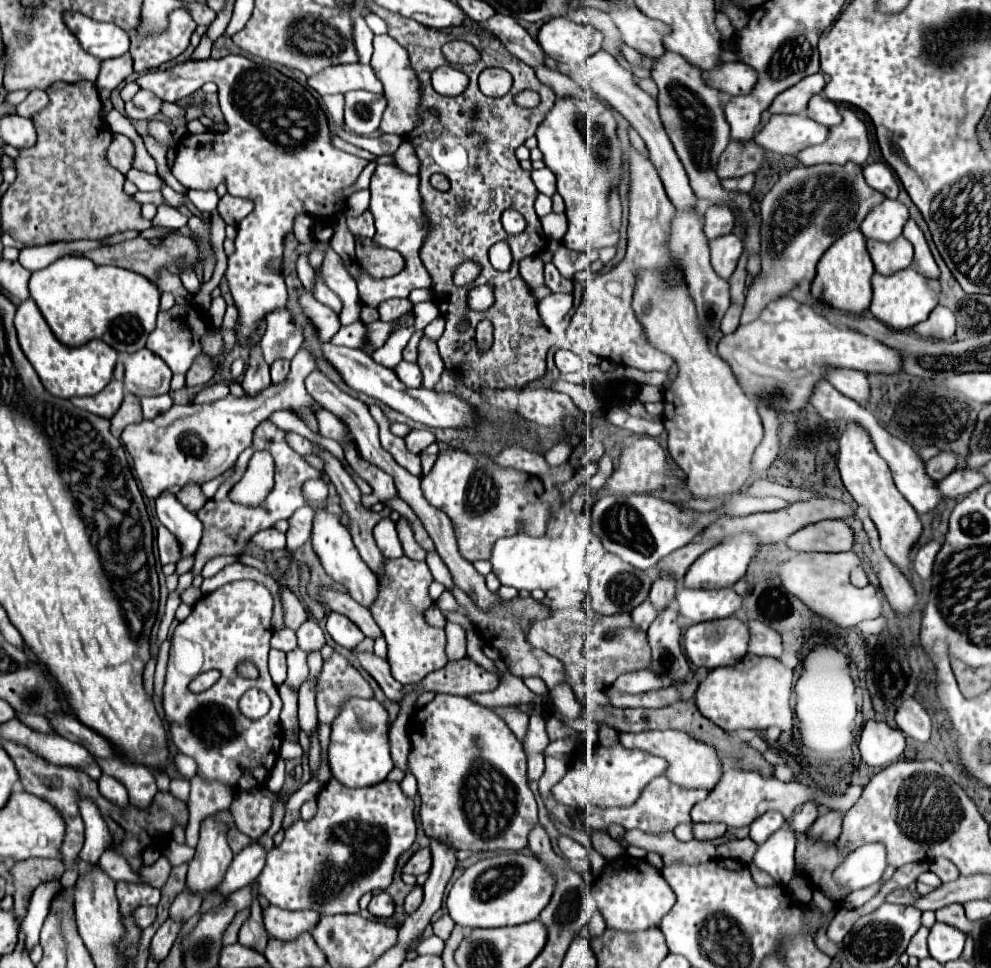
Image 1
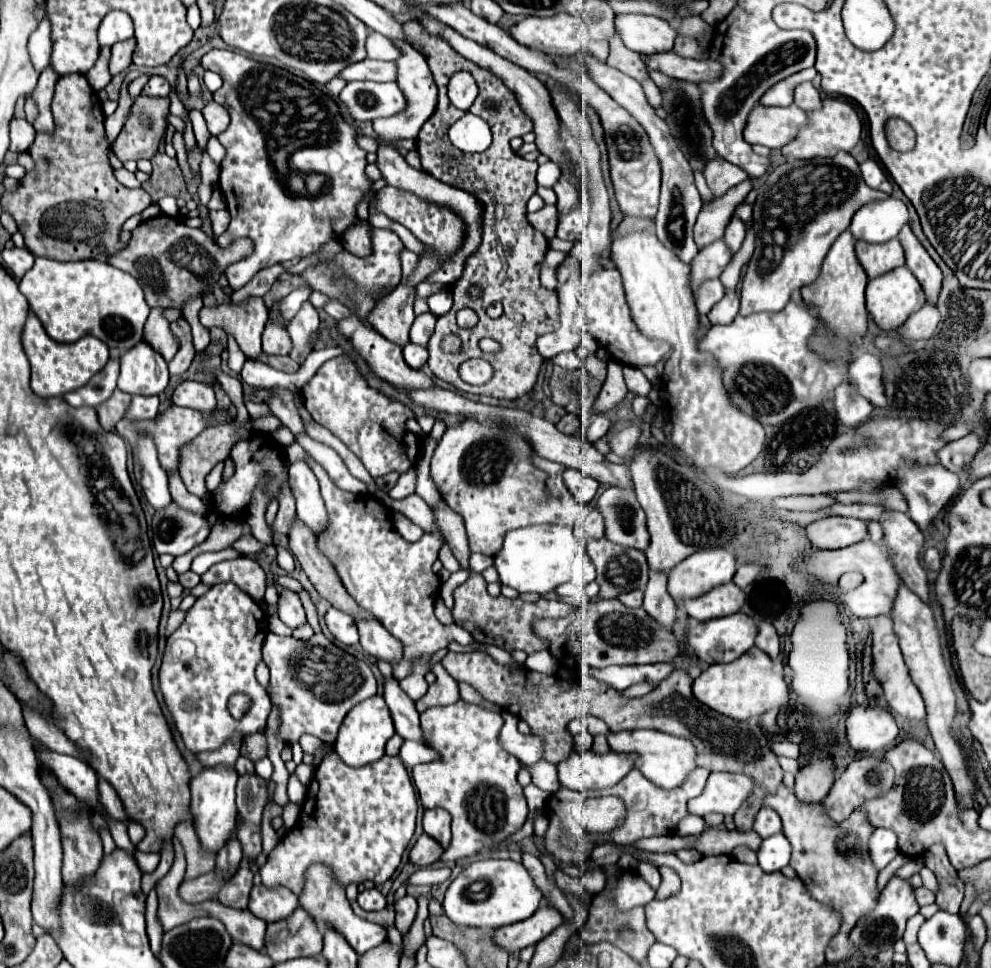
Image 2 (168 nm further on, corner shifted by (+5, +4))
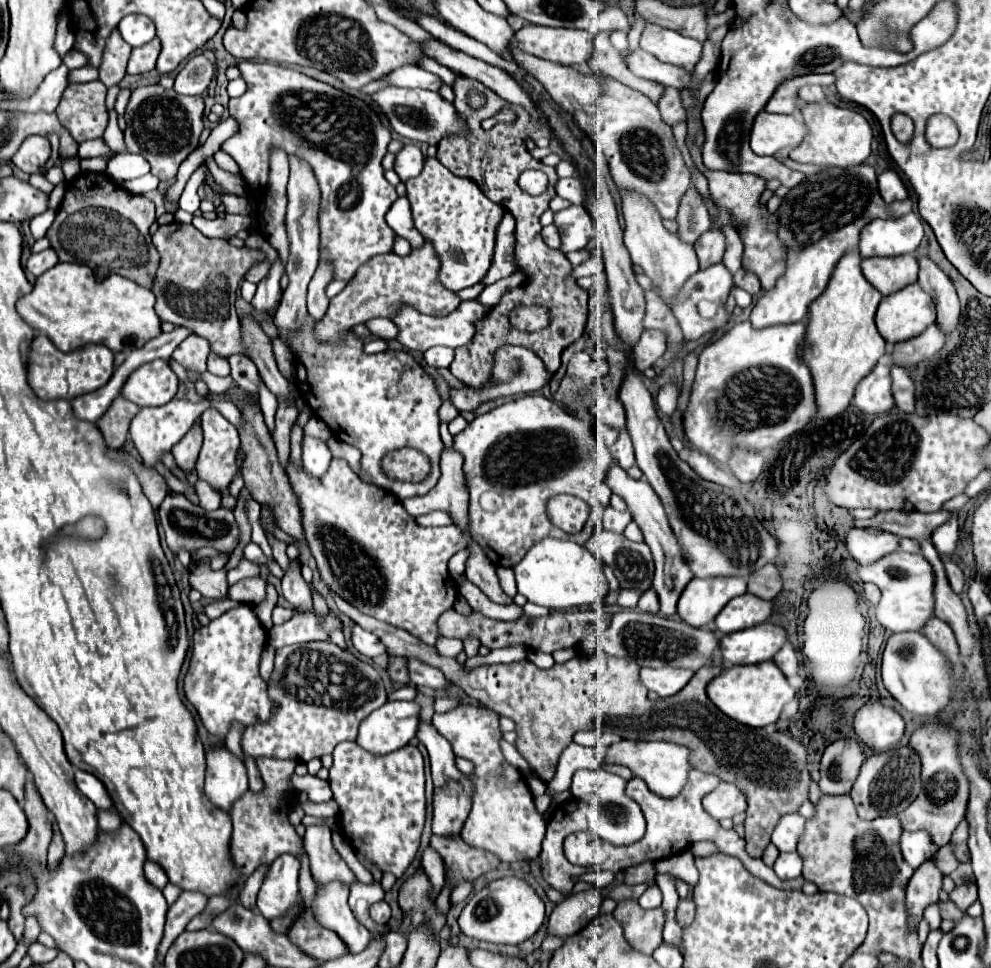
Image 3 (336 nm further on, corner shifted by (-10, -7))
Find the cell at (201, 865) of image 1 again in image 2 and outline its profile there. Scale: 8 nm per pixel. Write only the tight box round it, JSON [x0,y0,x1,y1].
[191,767,237,853]

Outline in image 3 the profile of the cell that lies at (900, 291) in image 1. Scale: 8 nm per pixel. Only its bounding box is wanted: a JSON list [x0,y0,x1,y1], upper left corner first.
[876,284,934,344]

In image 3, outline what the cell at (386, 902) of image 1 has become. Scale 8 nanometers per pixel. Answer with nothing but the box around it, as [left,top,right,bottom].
[370,900,390,924]

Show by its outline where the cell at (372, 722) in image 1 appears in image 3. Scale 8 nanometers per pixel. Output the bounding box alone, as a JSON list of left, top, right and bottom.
[356,700,420,756]

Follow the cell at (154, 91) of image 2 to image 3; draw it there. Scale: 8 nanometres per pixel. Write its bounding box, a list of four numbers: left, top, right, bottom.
[174,54,214,96]

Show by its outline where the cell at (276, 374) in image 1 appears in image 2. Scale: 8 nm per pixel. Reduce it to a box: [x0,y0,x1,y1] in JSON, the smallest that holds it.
[263,323,291,355]

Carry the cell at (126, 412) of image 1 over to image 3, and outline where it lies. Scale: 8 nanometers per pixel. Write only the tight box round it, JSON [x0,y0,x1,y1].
[96,396,138,448]

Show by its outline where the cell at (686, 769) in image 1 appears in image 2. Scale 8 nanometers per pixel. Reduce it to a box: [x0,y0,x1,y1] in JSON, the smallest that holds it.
[607,729,697,789]

